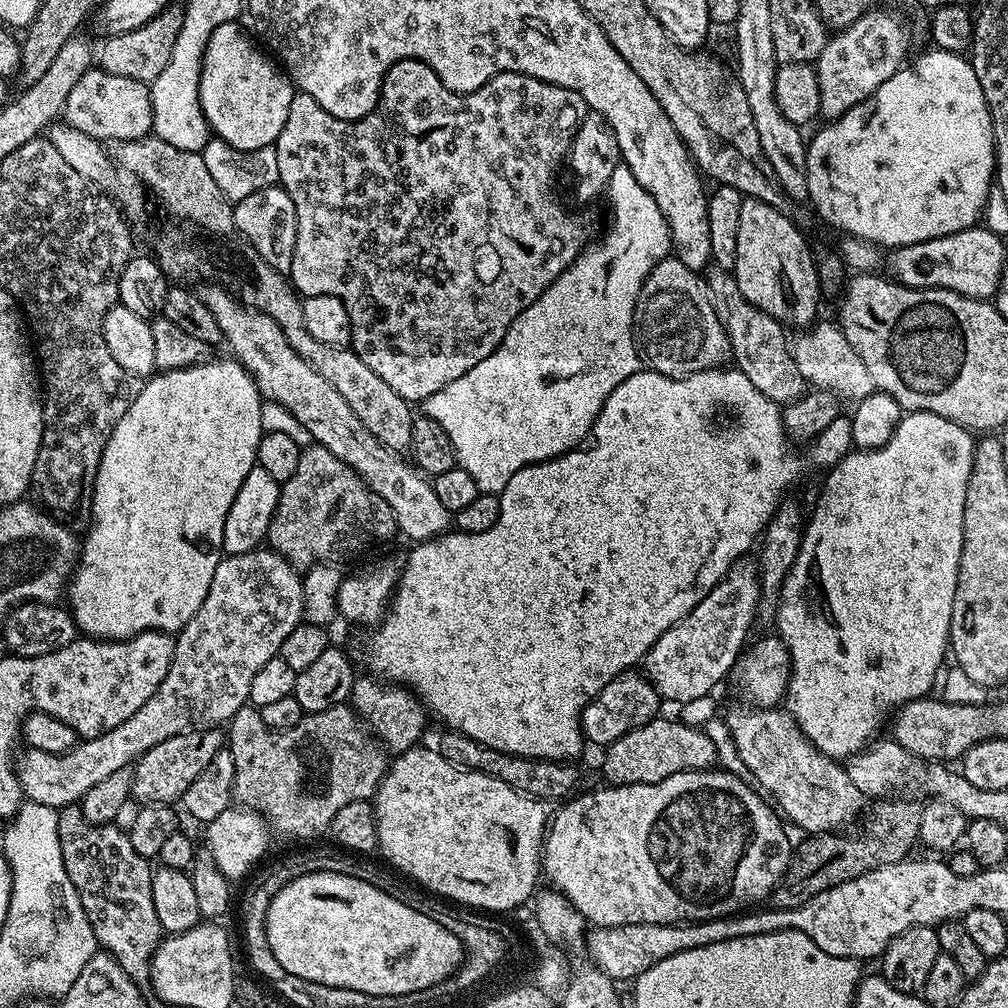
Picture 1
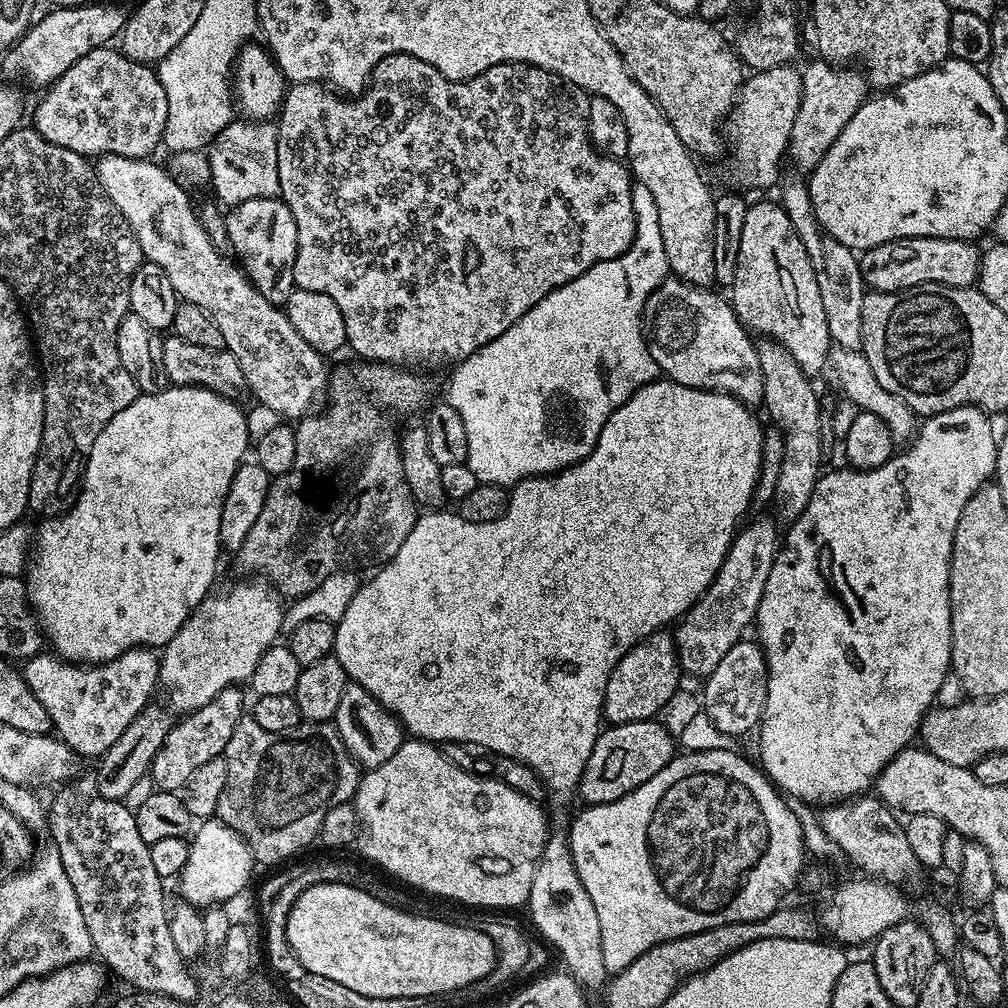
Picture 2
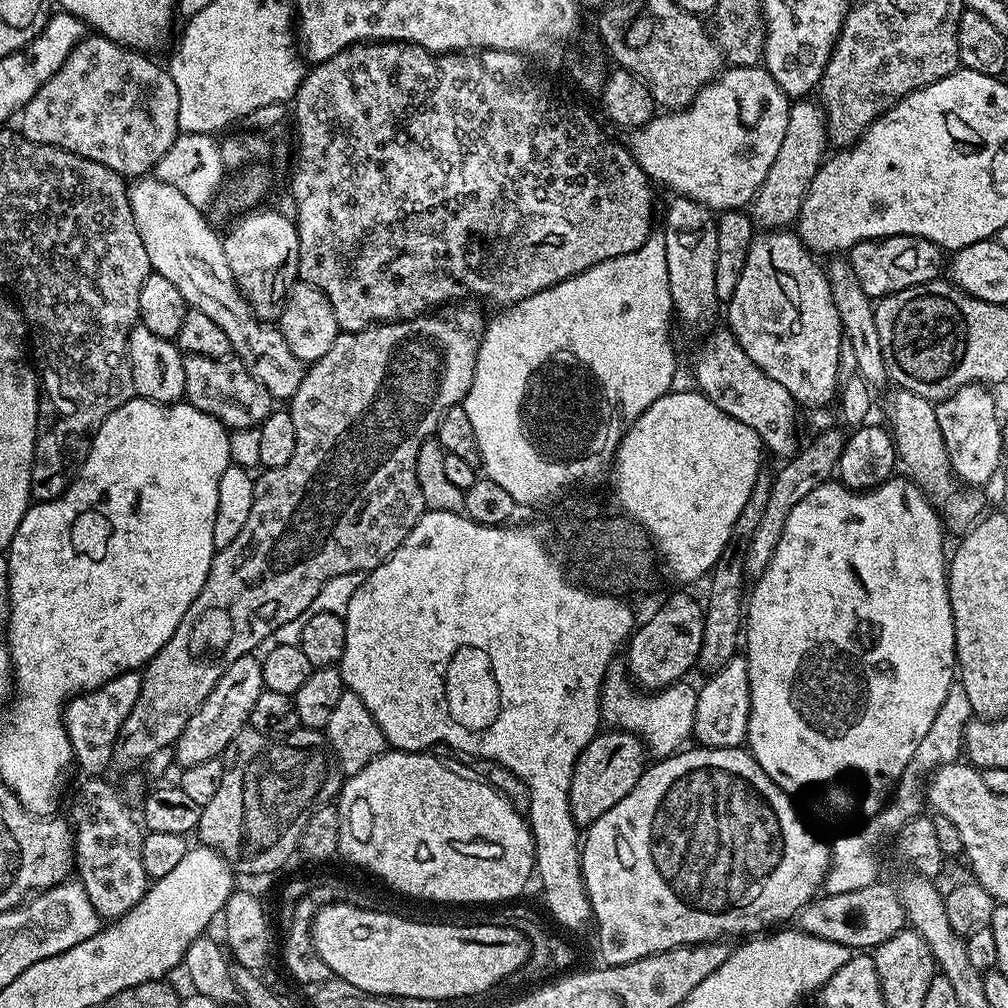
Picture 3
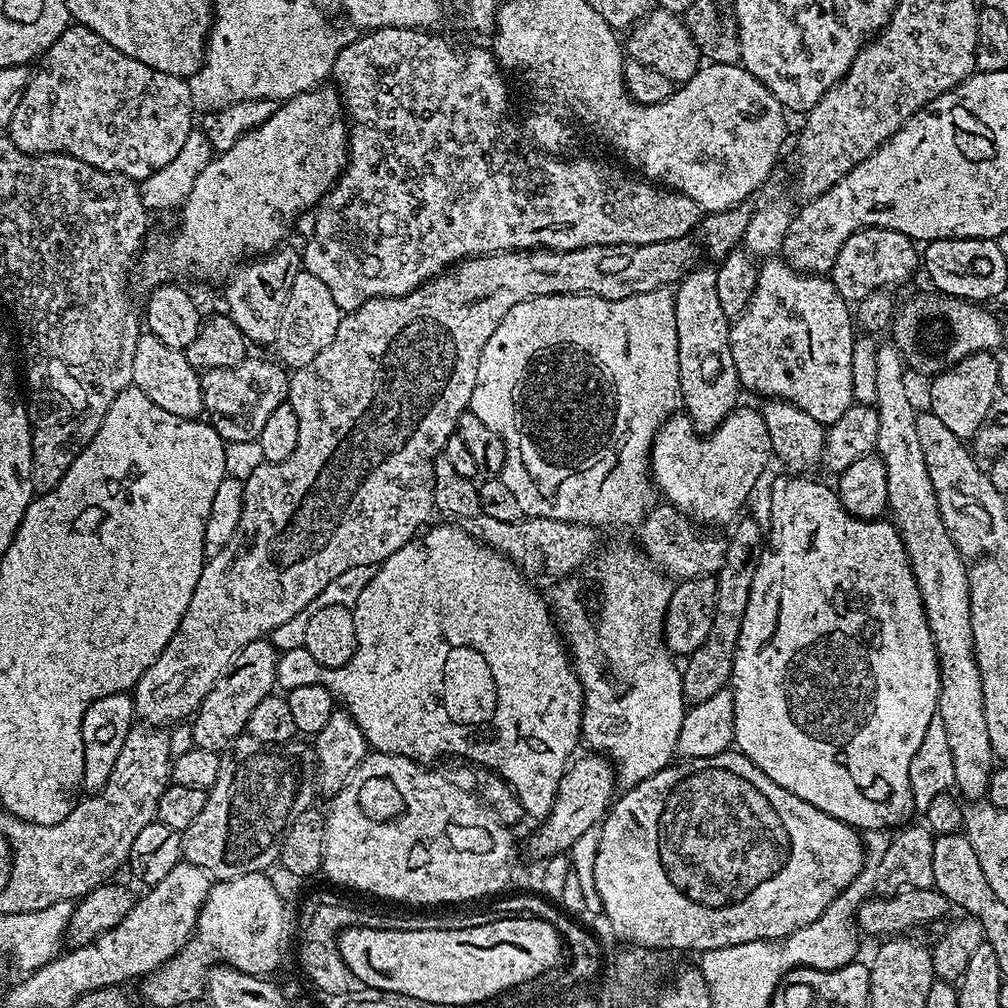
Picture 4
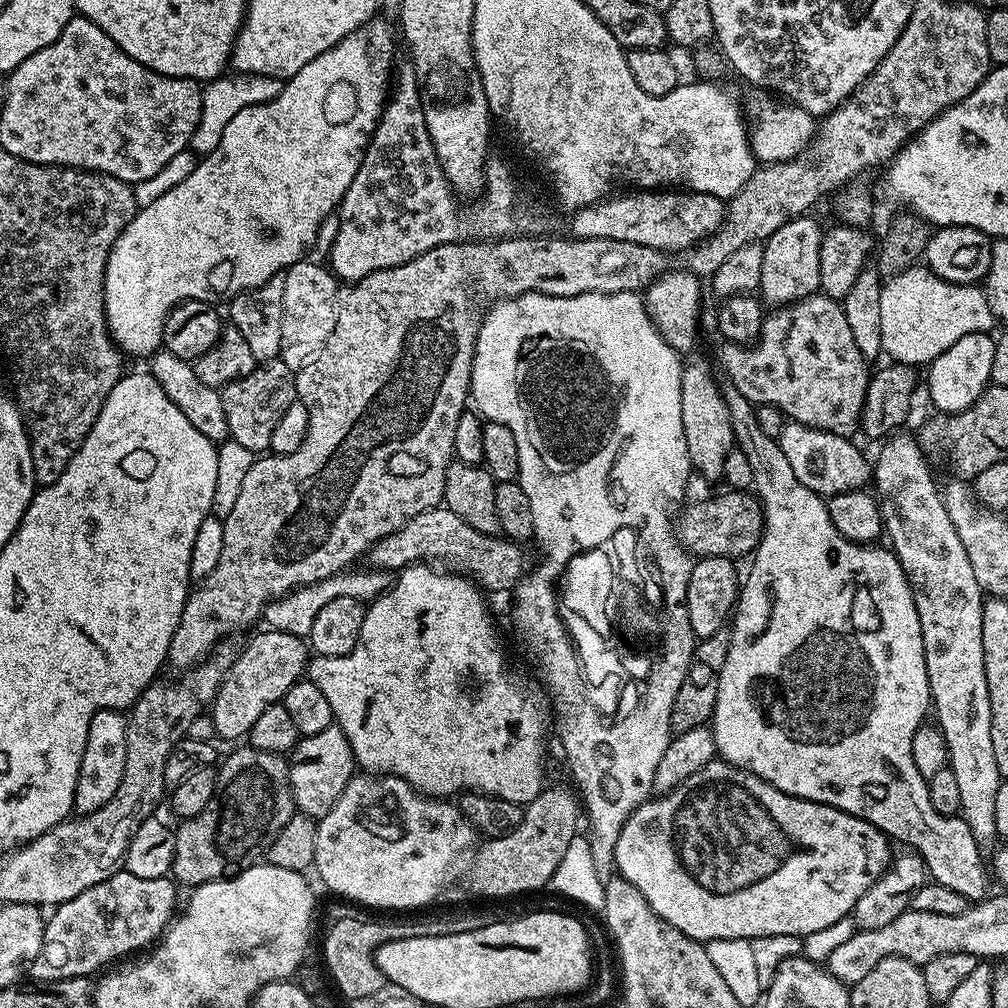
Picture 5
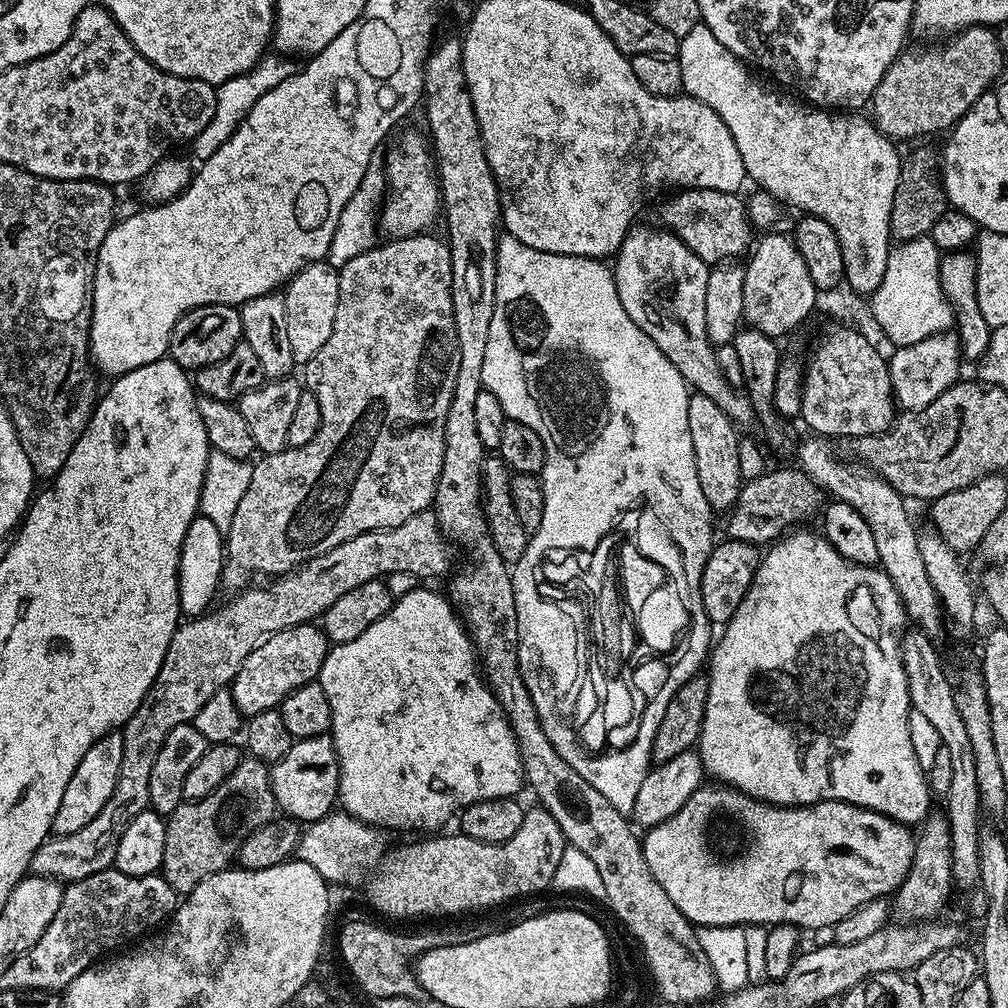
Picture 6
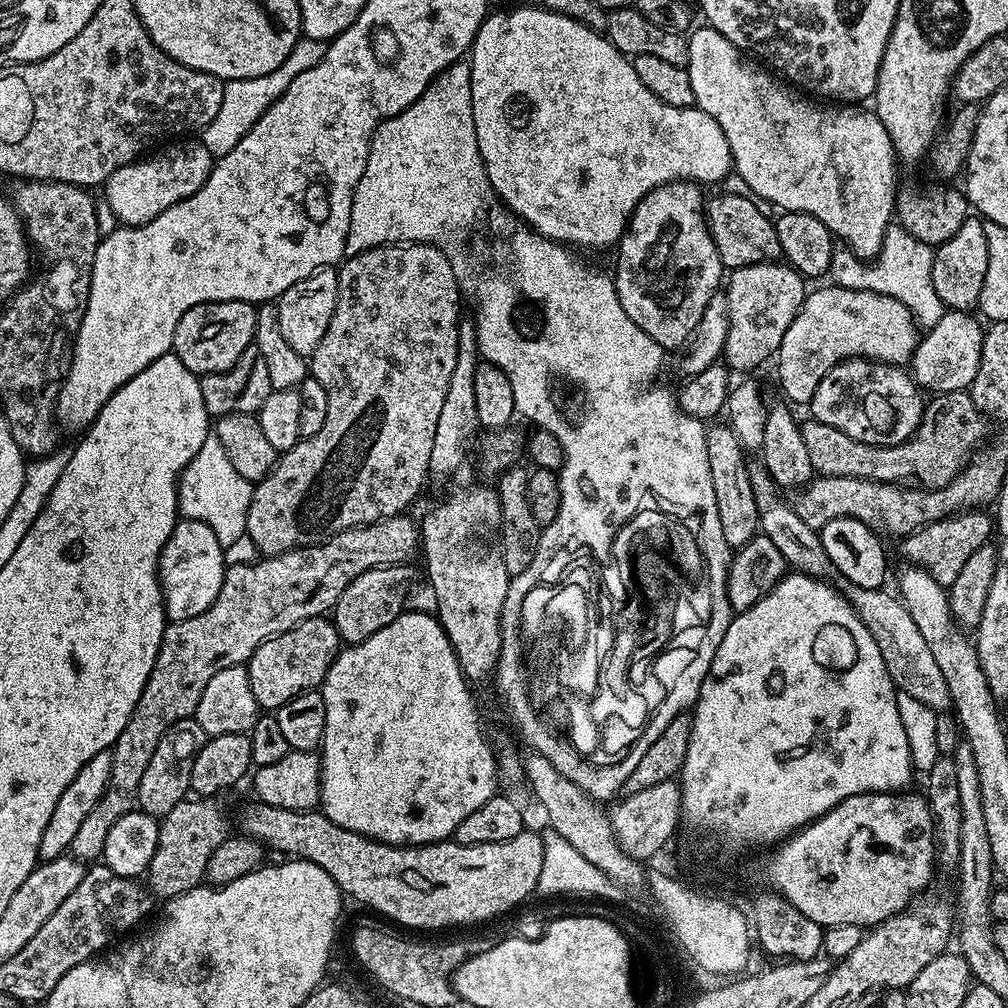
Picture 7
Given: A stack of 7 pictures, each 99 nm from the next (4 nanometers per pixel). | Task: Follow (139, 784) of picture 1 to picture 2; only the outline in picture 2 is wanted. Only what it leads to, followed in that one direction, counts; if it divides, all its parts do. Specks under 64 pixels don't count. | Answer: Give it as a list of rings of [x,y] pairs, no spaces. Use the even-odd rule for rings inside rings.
[[[239,687],[222,690],[218,698],[173,723],[150,769],[150,777],[159,791],[179,793],[198,766],[210,762],[210,758],[223,756],[226,742],[230,742],[230,734],[234,734],[234,726],[238,726],[246,712],[246,700],[244,704],[240,691]]]

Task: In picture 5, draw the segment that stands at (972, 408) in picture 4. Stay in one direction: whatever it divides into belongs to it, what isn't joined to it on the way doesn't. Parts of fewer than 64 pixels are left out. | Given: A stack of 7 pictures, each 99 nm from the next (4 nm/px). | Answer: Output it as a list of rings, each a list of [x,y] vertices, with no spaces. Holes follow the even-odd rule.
[[[971,332],[966,334],[966,338],[958,338],[950,350],[938,354],[938,358],[927,365],[928,396],[937,413],[951,414],[971,408],[972,403],[989,387],[994,370],[995,349],[996,340],[989,333]]]

